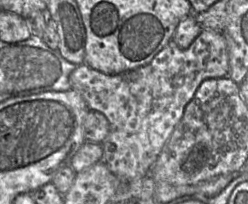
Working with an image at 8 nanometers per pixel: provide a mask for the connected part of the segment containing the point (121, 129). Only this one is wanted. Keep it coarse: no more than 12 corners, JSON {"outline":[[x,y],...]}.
{"outline":[[224,35],[171,39],[143,66],[83,62],[69,81],[108,119],[102,161],[150,168],[200,84],[228,76]]}

